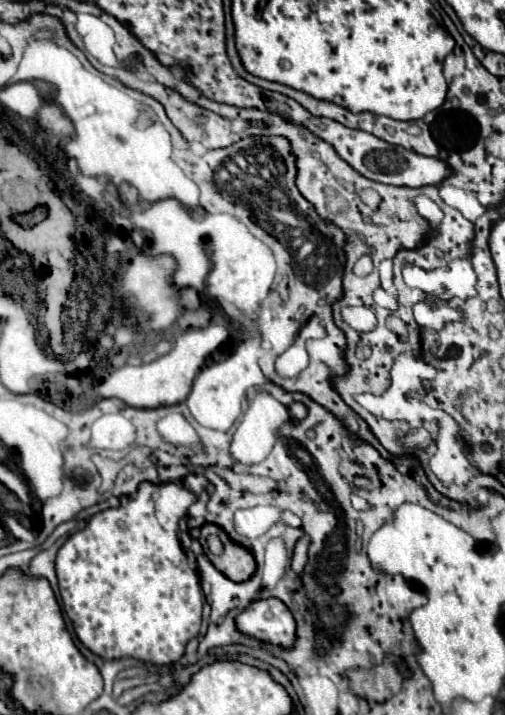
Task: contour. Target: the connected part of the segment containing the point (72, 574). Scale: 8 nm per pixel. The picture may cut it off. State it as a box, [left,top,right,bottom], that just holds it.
[56,483,202,665]

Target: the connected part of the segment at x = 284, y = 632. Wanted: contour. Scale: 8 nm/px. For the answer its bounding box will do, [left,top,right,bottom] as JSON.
[236,599,296,647]

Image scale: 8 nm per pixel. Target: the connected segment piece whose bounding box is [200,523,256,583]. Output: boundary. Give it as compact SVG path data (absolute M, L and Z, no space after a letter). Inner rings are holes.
M210 523L204 525L204 527L200 529L200 543L202 543L202 547L204 547L204 553L206 553L208 559L212 561L212 565L214 565L220 573L224 573L230 581L236 581L236 583L246 581L246 579L250 579L252 573L256 571L256 561L254 561L252 553L250 553L248 549L232 543L232 541L228 539L228 535L226 535L220 527L210 525ZM210 535L220 537L220 541L222 541L222 545L224 545L224 553L222 553L222 555L210 553L208 541L206 541Z

